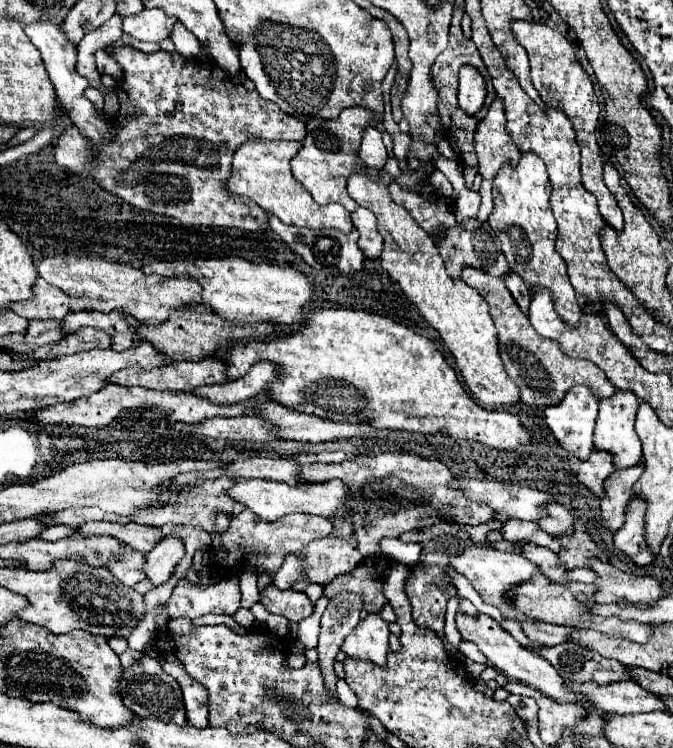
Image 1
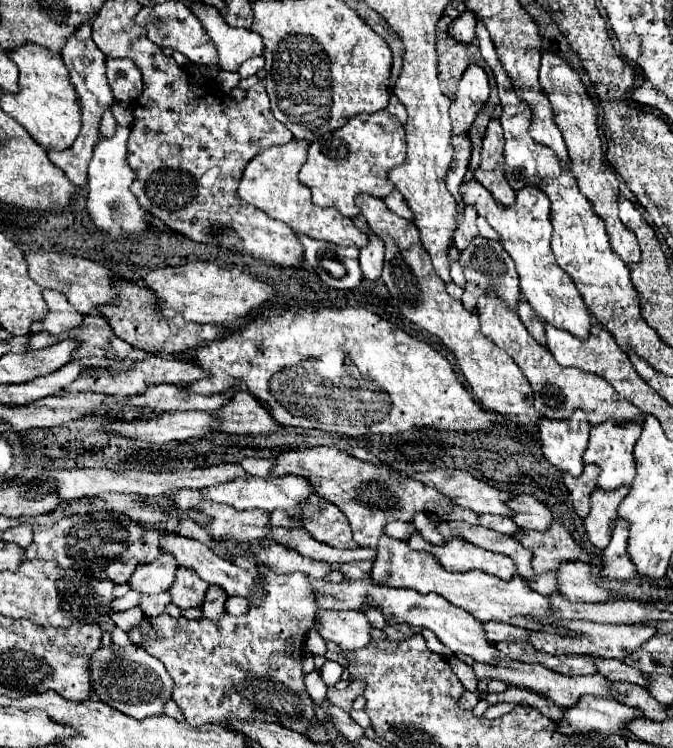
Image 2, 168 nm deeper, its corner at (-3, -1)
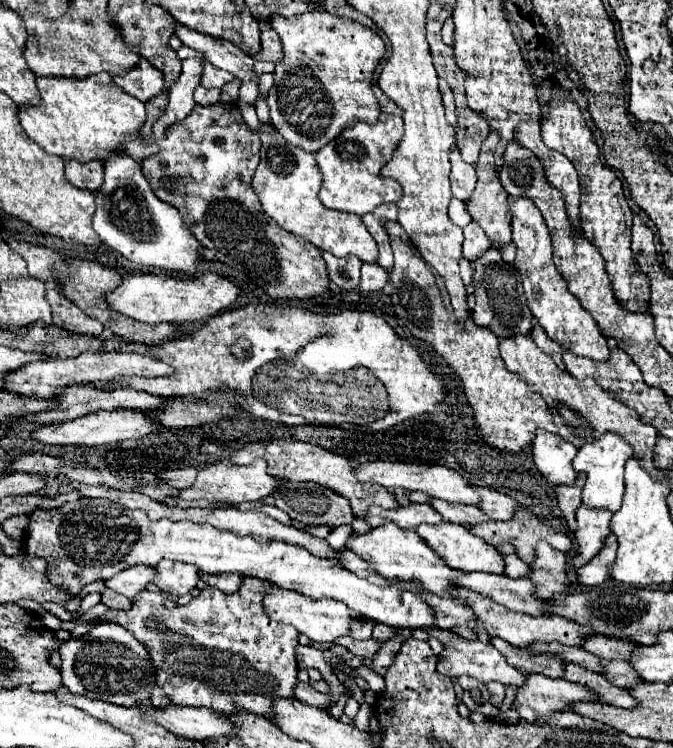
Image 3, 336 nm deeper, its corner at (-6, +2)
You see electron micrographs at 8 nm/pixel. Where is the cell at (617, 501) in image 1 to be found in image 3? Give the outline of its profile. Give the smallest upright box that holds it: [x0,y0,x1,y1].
[572,506,612,568]

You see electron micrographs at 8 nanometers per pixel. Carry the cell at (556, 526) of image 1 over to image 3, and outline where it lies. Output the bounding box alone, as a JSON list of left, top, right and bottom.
[478,488,522,520]

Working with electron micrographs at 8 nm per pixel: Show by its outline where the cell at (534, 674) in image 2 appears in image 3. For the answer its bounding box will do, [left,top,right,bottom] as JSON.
[438,640,528,686]

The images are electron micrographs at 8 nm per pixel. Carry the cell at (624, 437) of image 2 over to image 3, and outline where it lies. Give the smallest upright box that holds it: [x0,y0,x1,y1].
[574,432,634,512]

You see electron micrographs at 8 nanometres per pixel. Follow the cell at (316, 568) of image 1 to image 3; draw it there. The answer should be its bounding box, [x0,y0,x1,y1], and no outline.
[100,578,298,722]

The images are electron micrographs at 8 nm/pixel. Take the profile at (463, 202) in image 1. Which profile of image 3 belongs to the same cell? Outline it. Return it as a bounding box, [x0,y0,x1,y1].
[464,220,490,260]

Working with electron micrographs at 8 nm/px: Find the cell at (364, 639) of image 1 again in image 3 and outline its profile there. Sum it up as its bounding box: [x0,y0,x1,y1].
[264,588,354,644]

